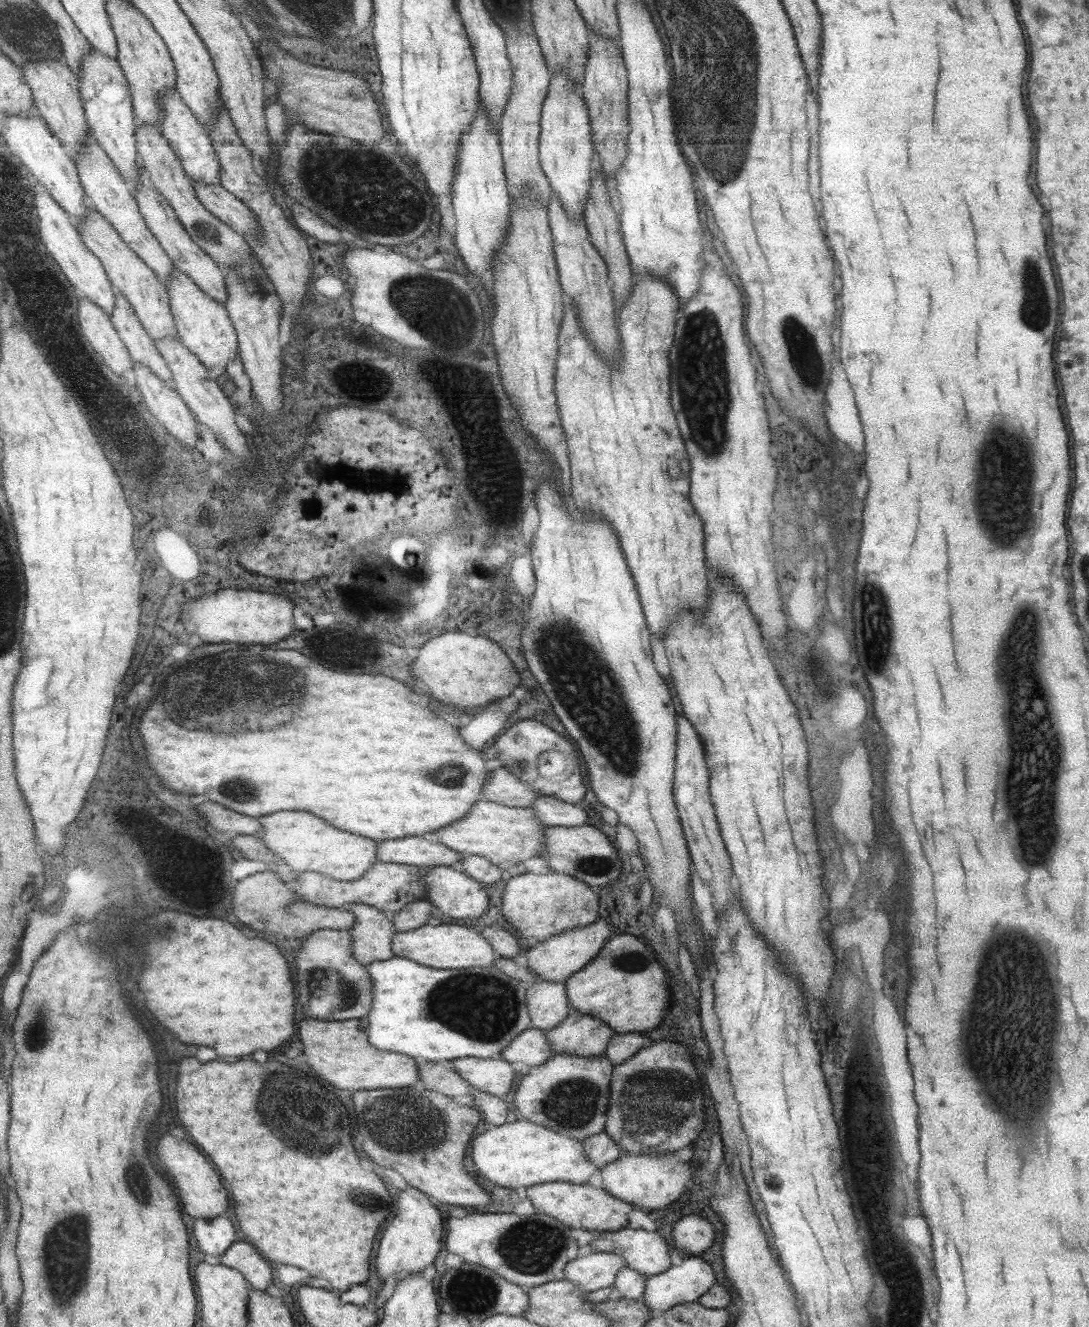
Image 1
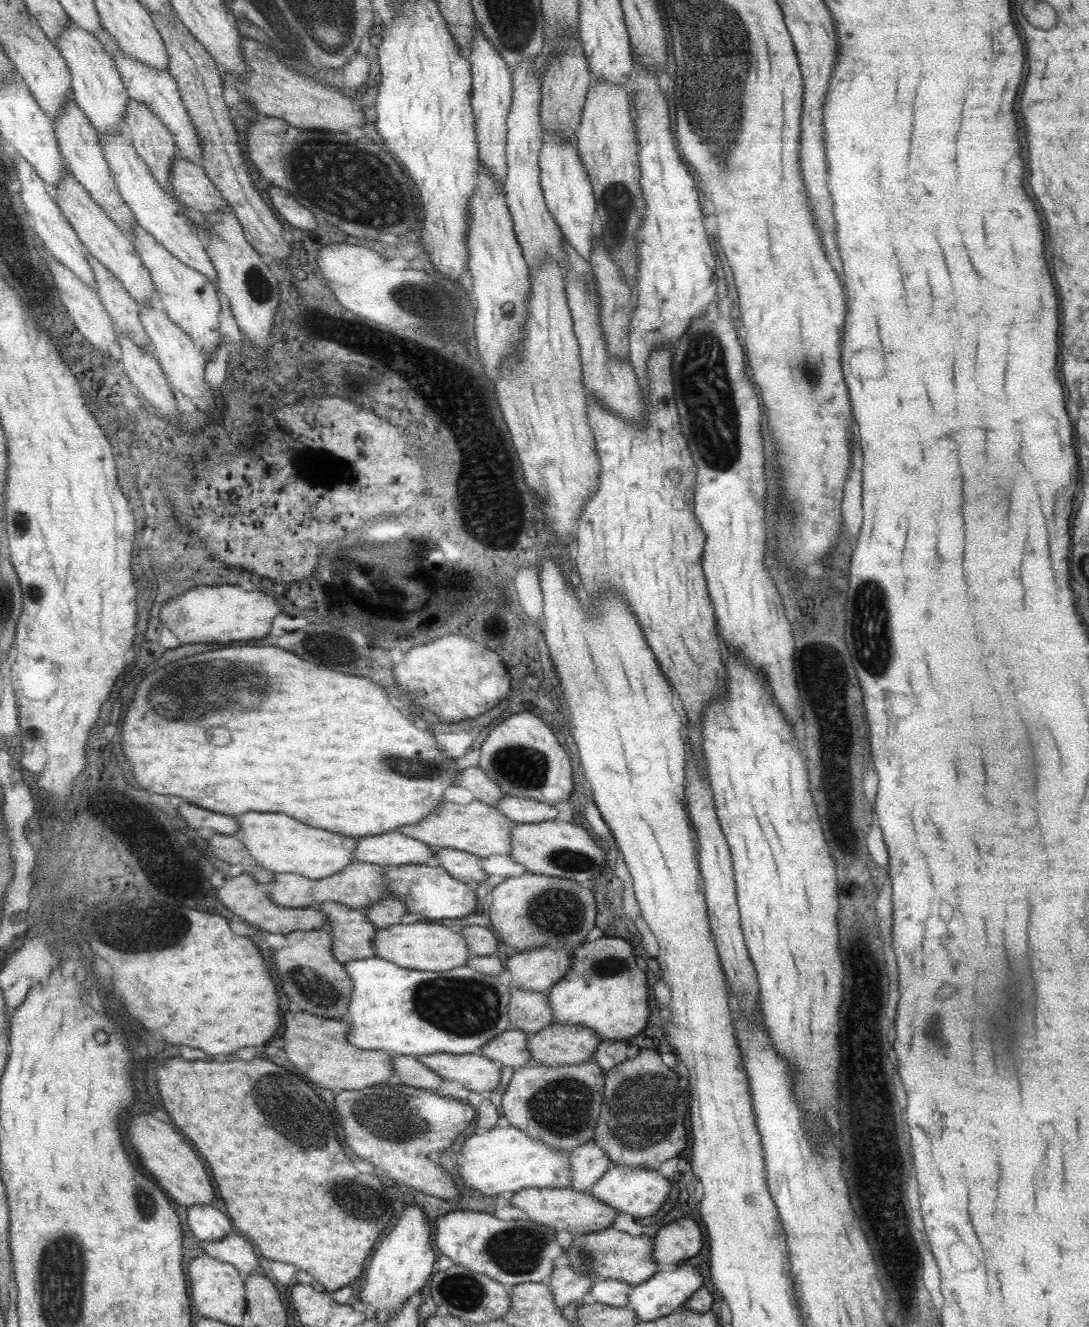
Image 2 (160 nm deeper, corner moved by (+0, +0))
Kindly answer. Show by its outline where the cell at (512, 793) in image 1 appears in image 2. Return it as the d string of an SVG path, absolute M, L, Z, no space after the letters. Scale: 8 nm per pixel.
M473 767L461 769L455 778L455 786L467 788L475 800L494 806L505 794L499 790L495 783L491 784L491 782L492 780L487 780L487 776L480 768Z

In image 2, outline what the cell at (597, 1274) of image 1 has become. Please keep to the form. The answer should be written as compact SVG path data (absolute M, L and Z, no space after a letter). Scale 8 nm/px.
M561 1254L553 1259L551 1274L541 1282L550 1288L555 1307L563 1309L567 1304L579 1299L587 1299L588 1290L595 1282L595 1276L578 1274L568 1265L566 1255Z

